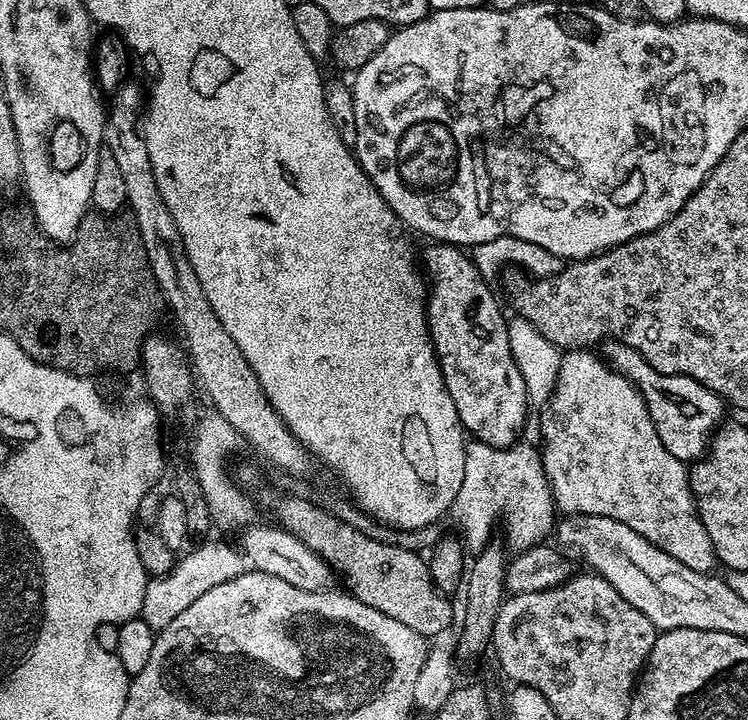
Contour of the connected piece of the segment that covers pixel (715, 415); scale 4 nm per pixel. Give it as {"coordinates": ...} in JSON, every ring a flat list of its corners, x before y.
{"coordinates":[[605,339,602,347,603,359,642,394,646,410,654,422,654,430,658,430,658,438,662,438,662,446,666,446,666,450,670,450,670,454,674,454,674,458,679,460,695,462,701,459,708,451,712,433,725,419,725,401,694,378,671,376,654,370,654,366,650,366,650,362,646,362,646,358,638,354,638,350,626,346,620,340]]}

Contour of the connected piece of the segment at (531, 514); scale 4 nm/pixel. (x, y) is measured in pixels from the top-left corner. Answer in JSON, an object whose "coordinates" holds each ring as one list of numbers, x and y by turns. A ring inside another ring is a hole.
{"coordinates":[[472,440,465,445,465,450,462,487,448,511,449,518,462,532,465,549,472,554,482,551,491,541,490,534,499,516,504,520,510,548,519,552,543,543,555,529,556,507,539,447,525,440,517,441,509,448]]}

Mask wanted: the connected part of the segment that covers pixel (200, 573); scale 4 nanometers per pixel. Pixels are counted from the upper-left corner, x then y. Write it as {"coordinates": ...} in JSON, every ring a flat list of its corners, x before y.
{"coordinates":[[205,539,201,543,205,544,193,552,185,551,177,559,175,567,165,576,154,576,149,579,139,615,139,619,144,620,146,626,153,630,170,626,170,622,174,622,174,618,178,618,178,614,182,614,182,610,192,605,201,594,206,594,206,590,212,589,213,586,222,586,222,582,230,582,230,578,238,578,238,574,246,571,244,554,239,547,231,548,220,540,212,539]]}

